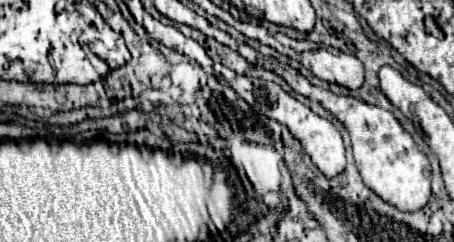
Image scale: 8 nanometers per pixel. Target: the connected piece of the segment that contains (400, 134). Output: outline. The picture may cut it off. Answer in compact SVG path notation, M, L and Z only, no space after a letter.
M284 65L286 71L286 83L300 95L308 97L310 101L322 103L350 133L352 137L352 149L356 167L372 191L380 195L384 201L392 203L400 211L416 211L428 203L430 197L430 161L428 157L418 149L412 135L400 125L400 121L386 109L378 105L370 105L362 99L356 99L352 95L336 95L330 89L322 89L312 85L298 69Z

